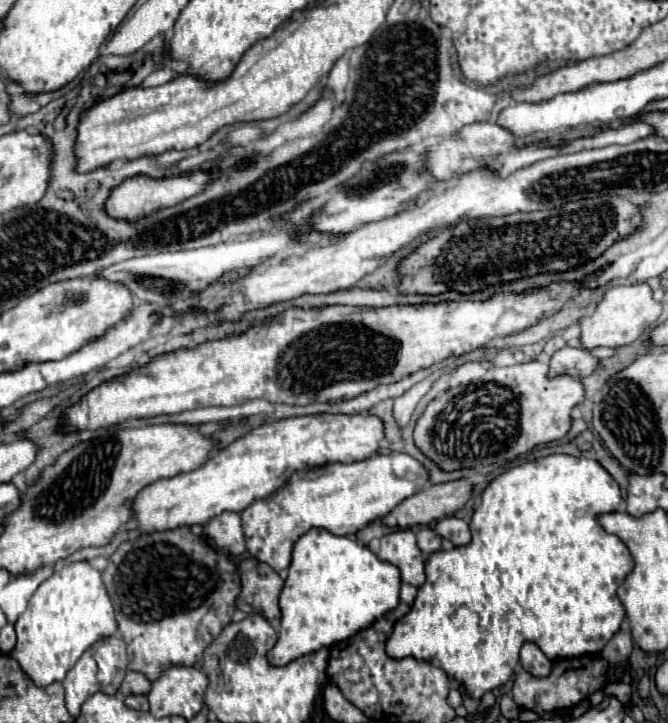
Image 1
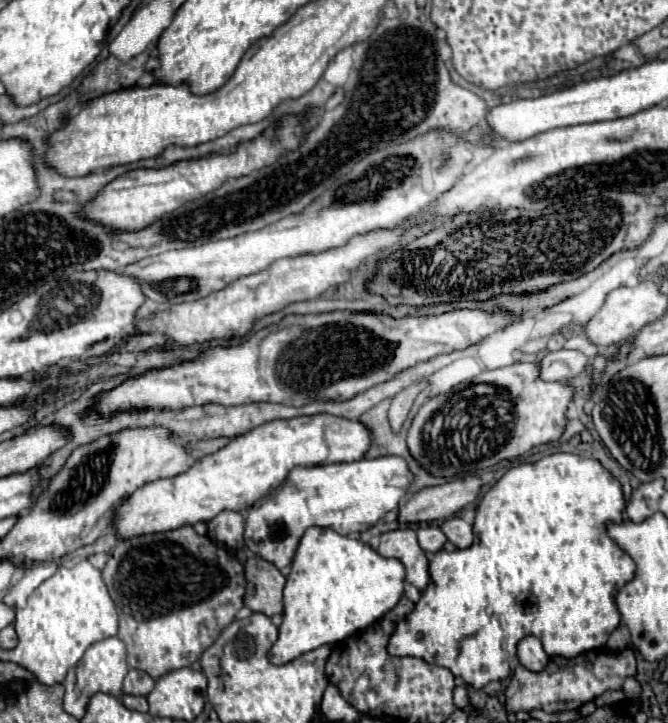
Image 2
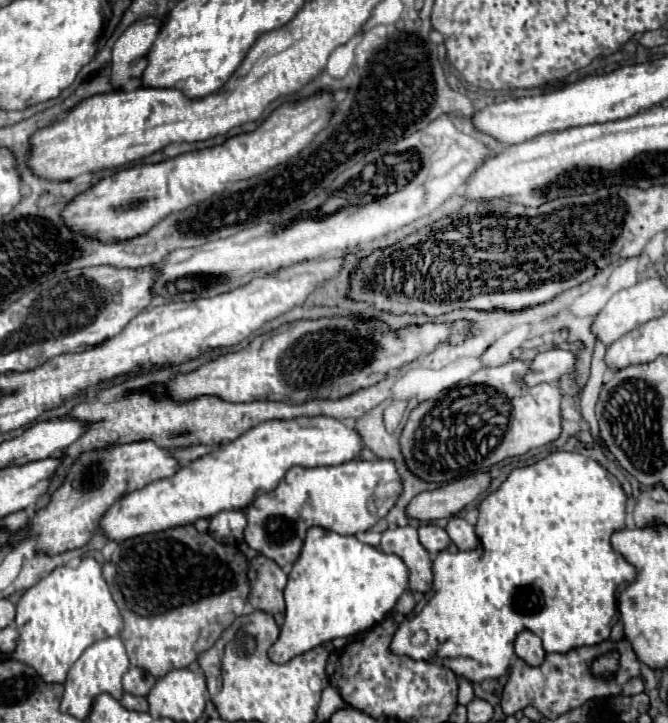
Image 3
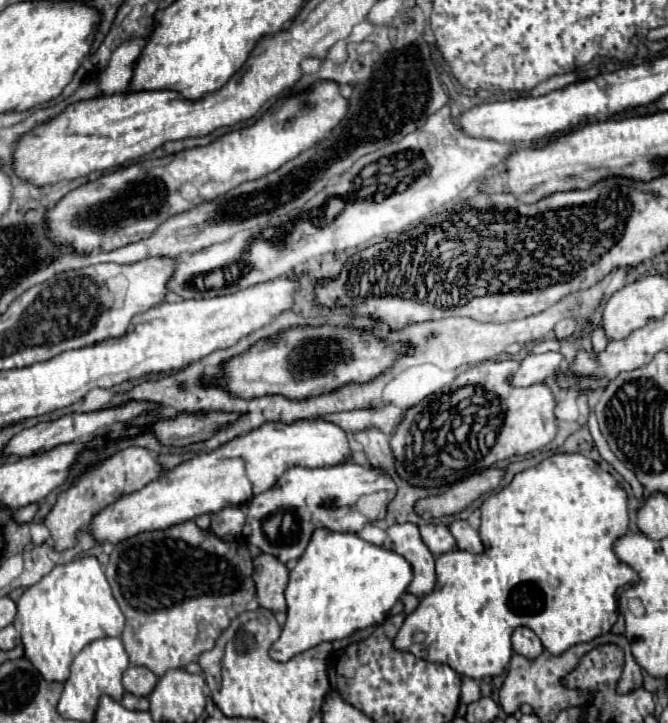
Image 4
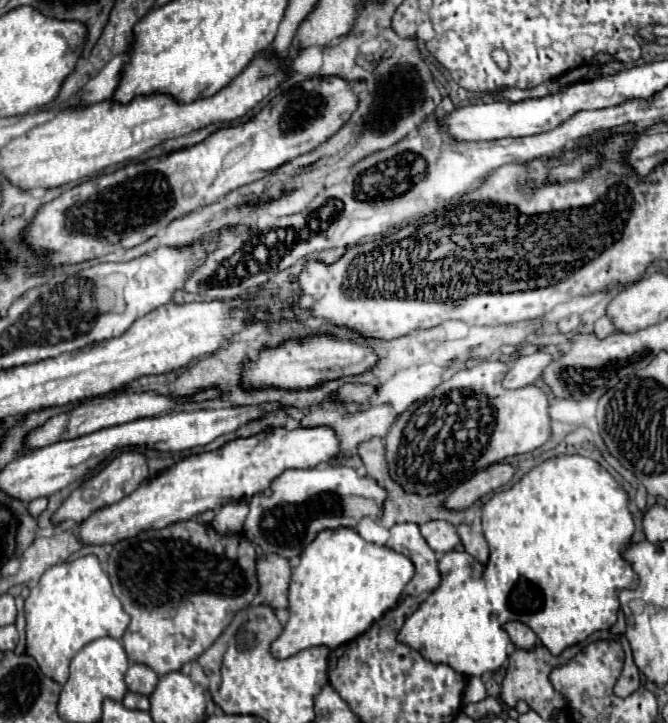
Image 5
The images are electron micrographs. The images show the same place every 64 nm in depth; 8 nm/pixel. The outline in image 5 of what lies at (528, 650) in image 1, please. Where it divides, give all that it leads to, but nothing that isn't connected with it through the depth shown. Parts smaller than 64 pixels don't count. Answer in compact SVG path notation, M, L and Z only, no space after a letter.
M508 622L504 628L516 648L534 648L538 644L536 634L522 622Z

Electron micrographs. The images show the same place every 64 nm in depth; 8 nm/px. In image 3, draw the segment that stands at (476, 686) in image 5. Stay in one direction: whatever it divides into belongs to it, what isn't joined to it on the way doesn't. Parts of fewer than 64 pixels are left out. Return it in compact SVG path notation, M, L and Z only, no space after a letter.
M460 680L460 686L458 686L458 704L468 704L474 700L474 690L472 690L472 684L468 680Z

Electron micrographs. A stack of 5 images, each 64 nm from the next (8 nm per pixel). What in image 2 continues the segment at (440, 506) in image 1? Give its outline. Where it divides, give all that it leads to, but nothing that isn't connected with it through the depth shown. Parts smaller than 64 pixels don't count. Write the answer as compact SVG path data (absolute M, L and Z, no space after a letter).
M466 476L460 480L446 482L442 486L430 486L416 492L406 504L398 508L400 524L418 524L446 520L454 516L460 508L470 504L480 490L480 480L476 476Z

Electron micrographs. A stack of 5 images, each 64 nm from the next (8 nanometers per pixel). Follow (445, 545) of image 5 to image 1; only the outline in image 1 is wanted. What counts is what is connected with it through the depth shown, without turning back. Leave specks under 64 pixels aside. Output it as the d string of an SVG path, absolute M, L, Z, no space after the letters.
M424 528L424 530L418 532L418 548L424 554L432 554L432 552L440 550L440 542L442 542L442 538L436 536L430 528Z

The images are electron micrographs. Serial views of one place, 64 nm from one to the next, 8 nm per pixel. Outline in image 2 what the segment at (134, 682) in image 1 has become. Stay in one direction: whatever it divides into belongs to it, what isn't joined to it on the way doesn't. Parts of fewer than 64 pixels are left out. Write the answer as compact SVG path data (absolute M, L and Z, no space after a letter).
M128 670L126 678L124 678L124 694L134 694L134 696L146 696L150 690L154 688L154 680L140 670Z

